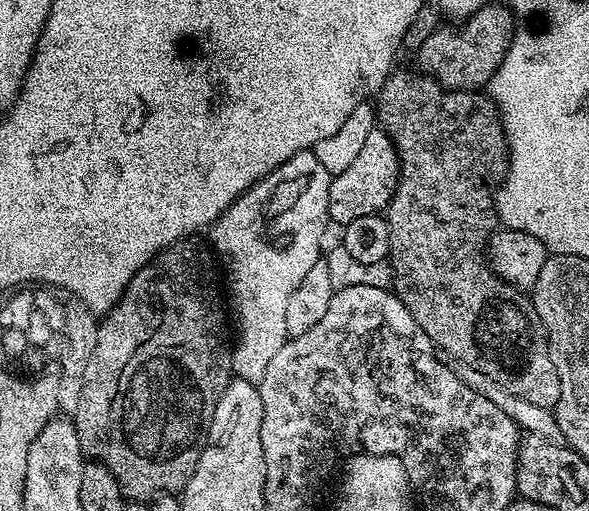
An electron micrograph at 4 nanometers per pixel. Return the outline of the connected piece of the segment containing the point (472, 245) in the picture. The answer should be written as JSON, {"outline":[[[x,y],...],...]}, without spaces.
{"outline":[[[393,71],[392,75],[388,77],[388,81],[380,87],[378,99],[374,104],[379,127],[383,128],[384,133],[392,139],[392,143],[396,146],[396,153],[400,156],[398,186],[386,209],[386,219],[390,226],[388,260],[392,270],[391,291],[395,292],[398,299],[403,302],[406,310],[410,310],[410,314],[414,314],[414,322],[418,322],[418,326],[422,326],[422,330],[432,339],[433,345],[441,353],[445,352],[445,354],[443,353],[445,357],[453,356],[457,360],[457,365],[472,367],[492,379],[502,390],[509,391],[518,398],[524,398],[527,402],[534,403],[535,406],[555,409],[556,403],[560,401],[560,379],[548,349],[548,334],[544,330],[544,323],[538,318],[538,310],[532,305],[531,295],[512,284],[507,284],[501,276],[497,276],[496,271],[488,263],[486,255],[488,241],[492,239],[493,232],[498,228],[493,186],[499,185],[508,170],[508,140],[504,137],[504,123],[500,121],[500,111],[496,108],[496,103],[492,100],[491,95],[485,94],[483,91],[455,92],[449,88],[443,88],[431,76],[425,76],[423,71],[415,71]]]}

